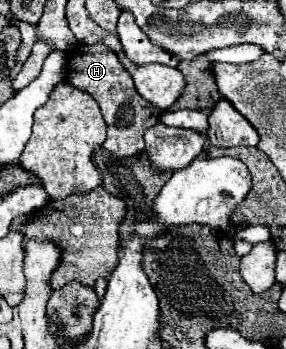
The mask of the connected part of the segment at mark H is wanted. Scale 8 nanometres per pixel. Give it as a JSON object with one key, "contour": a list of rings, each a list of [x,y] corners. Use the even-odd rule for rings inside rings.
{"contour":[[[76,44],[74,48],[66,50],[66,60],[68,60],[66,82],[82,92],[88,92],[100,104],[102,116],[108,124],[108,136],[102,146],[118,158],[126,158],[126,156],[144,152],[142,136],[148,128],[152,128],[154,124],[160,122],[162,110],[156,108],[154,104],[150,104],[148,100],[144,100],[136,92],[134,82],[132,82],[130,74],[124,70],[124,66],[120,64],[116,52],[112,52],[104,44],[92,44],[92,46]]]}

